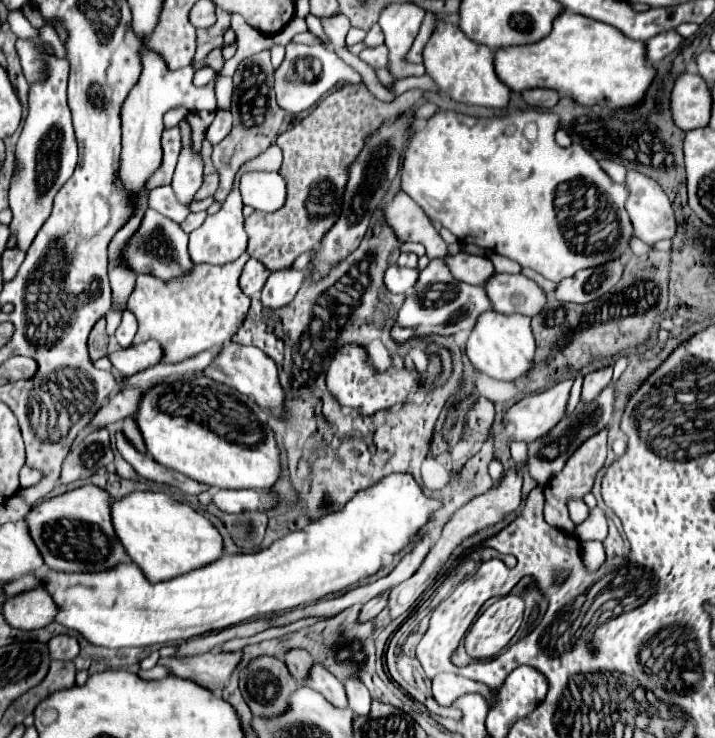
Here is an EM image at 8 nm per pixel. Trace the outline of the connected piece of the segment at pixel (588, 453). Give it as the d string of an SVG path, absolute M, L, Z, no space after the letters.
M603 429L601 433L593 435L591 439L587 439L571 457L569 461L565 463L563 471L559 475L555 475L549 485L543 489L545 493L545 521L552 527L556 527L567 532L573 532L575 530L574 523L570 520L569 512L567 511L567 497L583 497L585 493L591 491L593 487L593 477L595 473L603 467L605 463L605 457L607 457L607 429Z

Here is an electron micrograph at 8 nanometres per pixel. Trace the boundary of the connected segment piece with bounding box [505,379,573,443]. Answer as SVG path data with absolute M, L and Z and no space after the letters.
M565 379L541 393L529 395L515 403L505 415L505 423L515 425L513 439L529 443L549 433L565 415L571 385L573 379Z

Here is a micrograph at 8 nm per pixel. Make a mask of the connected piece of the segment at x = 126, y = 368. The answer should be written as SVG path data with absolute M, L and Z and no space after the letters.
M145 341L139 345L131 345L127 349L119 349L109 355L115 369L119 369L123 375L131 377L147 367L153 367L161 363L161 345L157 341Z

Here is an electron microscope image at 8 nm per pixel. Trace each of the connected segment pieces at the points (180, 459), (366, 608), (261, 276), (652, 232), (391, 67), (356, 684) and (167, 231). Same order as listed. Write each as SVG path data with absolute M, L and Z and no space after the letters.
M197 375L197 377L181 377L177 381L159 381L155 383L153 387L145 389L143 391L143 397L141 397L141 405L137 407L133 419L137 419L137 427L141 431L141 437L145 441L145 447L147 447L147 453L157 461L161 463L163 467L167 469L173 469L173 471L179 471L199 483L205 483L209 487L219 487L219 489L269 489L277 477L279 477L279 449L277 449L277 443L275 443L275 437L273 437L273 431L267 423L269 419L269 413L263 409L263 407L257 407L257 403L253 403L253 399L249 399L249 395L241 395L239 391L233 391L231 387L225 387L223 383L217 383L205 375Z
M387 589L385 593L381 593L381 595L377 595L377 597L373 597L371 601L367 601L365 605L363 605L363 609L361 609L361 615L359 615L359 619L361 621L369 621L369 619L373 619L385 605L387 605L387 597L389 597L389 593L391 593L391 589Z
M249 259L245 263L245 267L243 267L243 273L241 273L241 289L243 289L243 293L249 295L249 297L257 295L263 289L263 285L265 285L265 281L267 281L270 274L271 271L265 269L265 265L261 261Z
M627 171L625 187L629 189L629 199L625 201L625 209L631 217L633 233L637 235L637 239L645 241L647 245L653 245L655 241L661 241L661 239L671 239L677 231L677 223L665 191L651 177L637 171Z
M413 3L389 5L379 17L379 25L385 33L385 45L389 49L387 71L393 75L393 79L425 73L425 67L421 63L409 63L405 59L409 47L417 37L423 17L425 11Z
M349 677L345 681L345 691L347 691L349 707L357 715L367 715L369 709L371 709L371 695L369 695L367 687L363 685L363 681L359 677Z
M147 209L137 235L129 239L129 247L125 247L125 253L121 253L121 263L125 263L125 267L129 267L137 275L151 273L153 277L165 281L183 277L193 269L193 261L189 259L189 251L187 251L187 233L181 231L181 227L171 219L163 217L153 209Z

